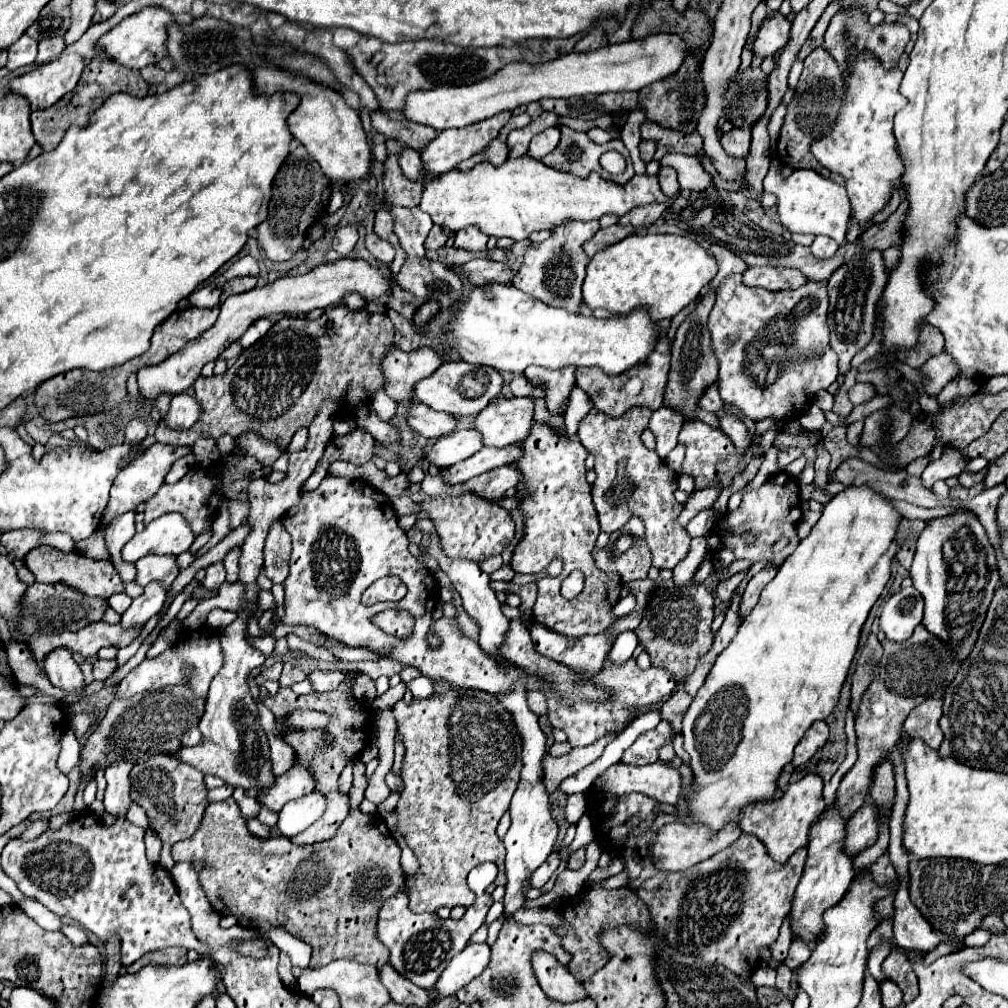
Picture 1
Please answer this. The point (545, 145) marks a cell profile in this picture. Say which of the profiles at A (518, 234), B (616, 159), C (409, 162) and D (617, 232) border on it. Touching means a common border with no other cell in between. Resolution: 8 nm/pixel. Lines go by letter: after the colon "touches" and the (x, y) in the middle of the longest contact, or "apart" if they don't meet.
A: touches (532, 156)
B: apart
C: apart
D: apart

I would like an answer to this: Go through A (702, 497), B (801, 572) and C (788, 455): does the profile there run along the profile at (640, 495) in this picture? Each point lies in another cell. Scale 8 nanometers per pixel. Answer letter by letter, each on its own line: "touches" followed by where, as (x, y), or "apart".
A: touches (678, 517)
B: apart
C: apart

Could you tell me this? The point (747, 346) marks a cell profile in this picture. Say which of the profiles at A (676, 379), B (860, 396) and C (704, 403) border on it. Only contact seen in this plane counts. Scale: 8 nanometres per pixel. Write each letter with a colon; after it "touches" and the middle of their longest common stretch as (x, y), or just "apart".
A: touches (711, 335)
B: apart
C: touches (719, 393)

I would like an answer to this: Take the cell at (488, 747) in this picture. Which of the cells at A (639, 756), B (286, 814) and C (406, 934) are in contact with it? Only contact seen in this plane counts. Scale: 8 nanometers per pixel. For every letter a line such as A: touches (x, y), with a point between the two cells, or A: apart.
A: apart
B: apart
C: touches (487, 887)

